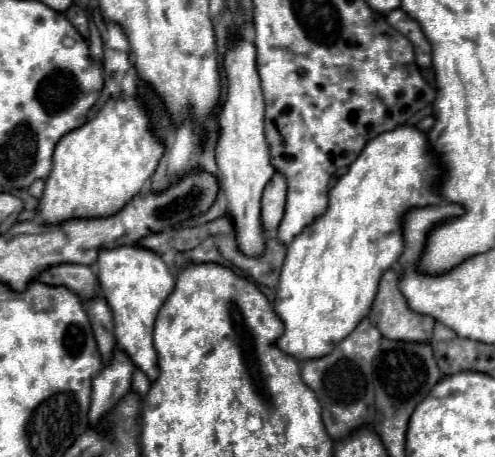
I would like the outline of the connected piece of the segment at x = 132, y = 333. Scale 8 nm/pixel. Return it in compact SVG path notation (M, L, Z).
M118 245L114 249L100 249L98 283L112 309L118 347L122 351L128 351L132 363L142 369L150 381L154 381L158 377L158 357L152 345L152 331L158 309L174 289L172 273L158 253L142 249L138 245Z

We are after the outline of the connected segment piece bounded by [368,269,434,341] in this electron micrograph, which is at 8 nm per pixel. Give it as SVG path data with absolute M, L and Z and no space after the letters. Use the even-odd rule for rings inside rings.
M388 269L382 275L368 321L378 327L386 339L430 341L434 327L432 317L408 309L406 299L398 289L398 273L394 269Z

